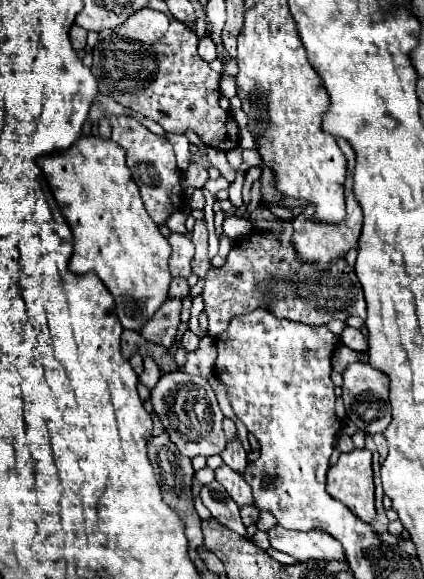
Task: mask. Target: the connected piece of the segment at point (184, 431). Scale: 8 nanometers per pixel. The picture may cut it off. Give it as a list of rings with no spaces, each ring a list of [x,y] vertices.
[[[175,371],[171,375],[165,373],[161,375],[159,383],[151,389],[151,403],[169,439],[177,445],[181,455],[189,459],[195,455],[211,457],[211,455],[219,455],[225,449],[227,439],[223,437],[223,431],[221,431],[223,413],[217,405],[215,391],[211,389],[207,379],[197,375],[187,375],[183,371]]]

